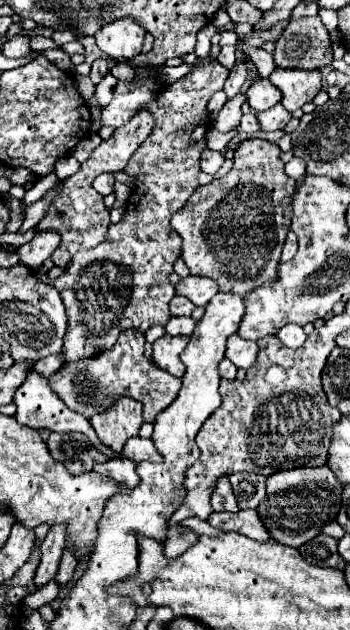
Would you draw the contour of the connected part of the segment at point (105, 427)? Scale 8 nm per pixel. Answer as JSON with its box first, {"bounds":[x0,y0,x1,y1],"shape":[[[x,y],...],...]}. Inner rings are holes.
{"bounds":[89,396,143,454],"shape":[[[119,396],[119,400],[115,400],[115,404],[107,412],[101,412],[99,416],[91,416],[89,422],[95,428],[99,440],[111,446],[117,454],[121,454],[123,444],[131,436],[137,436],[139,426],[143,424],[141,408],[143,404],[139,404],[137,400]]]}

